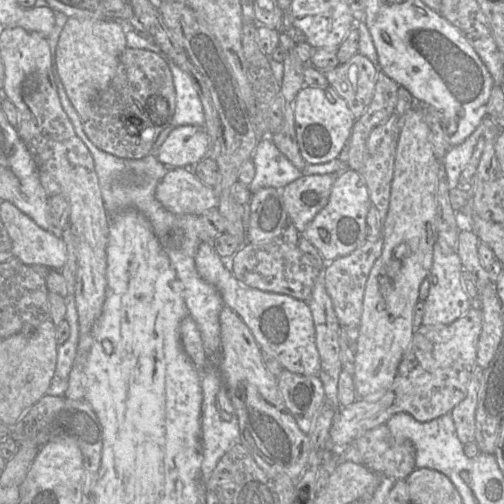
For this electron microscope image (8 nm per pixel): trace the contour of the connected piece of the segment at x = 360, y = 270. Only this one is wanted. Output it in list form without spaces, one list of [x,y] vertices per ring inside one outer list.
[[[383,234],[377,240],[366,239],[353,252],[327,262],[323,268],[325,288],[332,300],[334,311],[341,326],[359,326],[366,283],[375,261],[382,253],[383,244]]]

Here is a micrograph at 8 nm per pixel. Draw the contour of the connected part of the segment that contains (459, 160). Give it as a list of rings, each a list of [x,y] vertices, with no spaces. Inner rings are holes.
[[[481,122],[463,143],[451,146],[442,159],[441,164],[447,173],[450,189],[456,188],[460,174],[470,162],[473,150],[483,133],[484,125]]]

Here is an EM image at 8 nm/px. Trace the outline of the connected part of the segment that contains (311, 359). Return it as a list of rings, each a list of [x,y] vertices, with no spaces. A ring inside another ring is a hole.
[[[210,241],[202,242],[195,256],[196,269],[203,280],[220,292],[224,304],[233,309],[251,330],[261,351],[272,355],[290,372],[318,375],[320,357],[315,341],[315,326],[309,304],[290,295],[250,287],[227,269]]]

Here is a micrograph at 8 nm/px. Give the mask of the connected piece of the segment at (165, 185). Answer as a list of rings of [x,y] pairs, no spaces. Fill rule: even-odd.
[[[171,167],[157,184],[155,197],[167,210],[175,214],[200,215],[217,207],[219,203],[214,188],[203,183],[193,170],[187,167]]]

